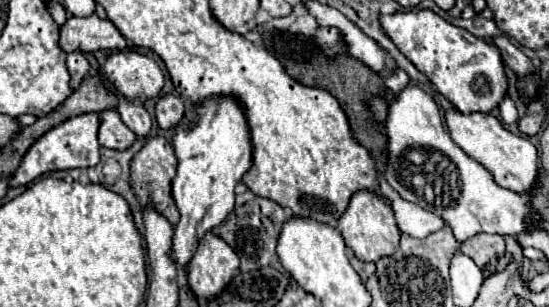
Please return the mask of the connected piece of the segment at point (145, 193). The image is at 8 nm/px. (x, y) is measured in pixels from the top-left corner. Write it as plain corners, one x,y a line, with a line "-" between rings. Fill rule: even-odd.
163,136
149,138
145,142
145,146
131,160
129,182
131,182
133,190
135,190
135,196
137,196
139,204
153,202
155,208
163,216
167,216
167,220
171,224
177,224
179,222
179,210
177,210
177,204
175,204
175,200
171,196
171,180
175,178
175,172
177,172
177,158
175,158
175,152
173,152
171,144

